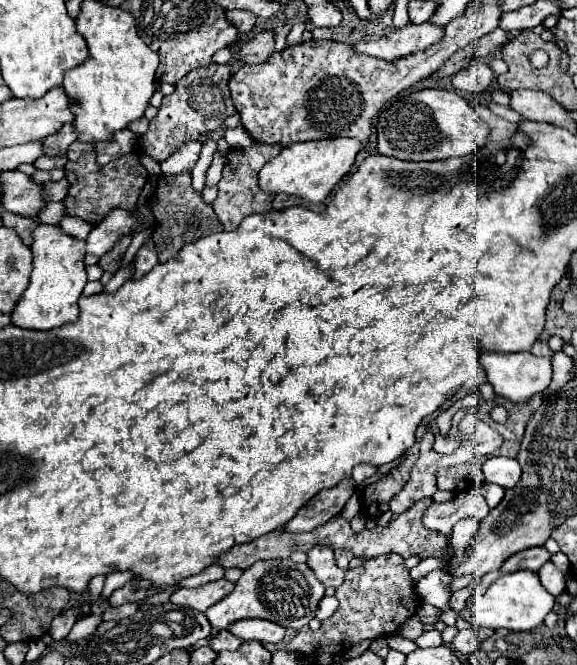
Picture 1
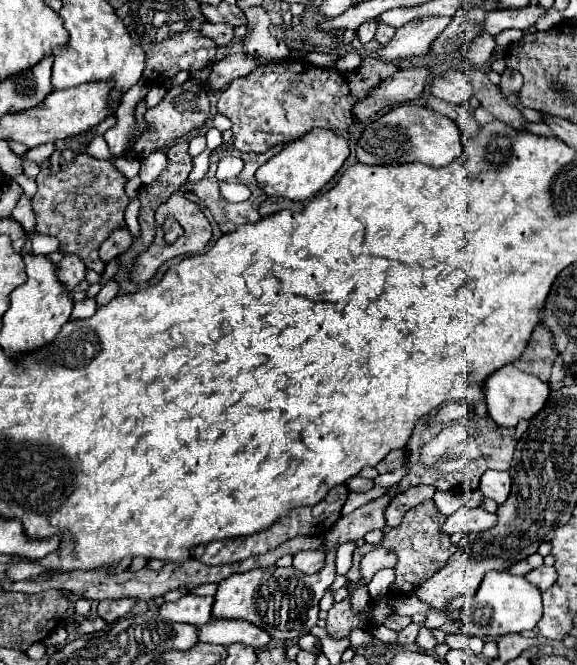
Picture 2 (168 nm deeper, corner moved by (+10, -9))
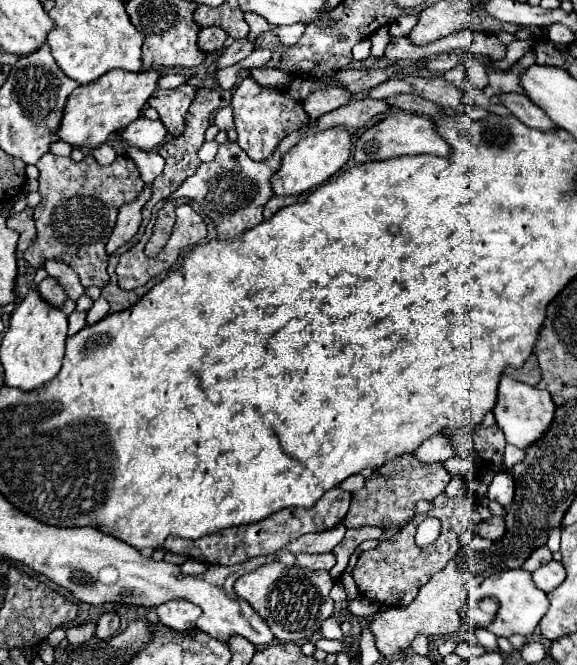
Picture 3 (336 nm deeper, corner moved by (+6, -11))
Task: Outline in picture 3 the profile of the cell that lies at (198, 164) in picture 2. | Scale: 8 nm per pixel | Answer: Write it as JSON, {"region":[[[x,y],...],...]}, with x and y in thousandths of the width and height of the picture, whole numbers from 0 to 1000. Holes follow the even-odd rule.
{"region":[[[357,211],[354,217],[350,217],[350,223],[343,226],[343,238],[350,241],[350,244],[367,244],[371,241],[371,235],[374,235],[374,229],[378,229],[378,214],[374,211]]]}

